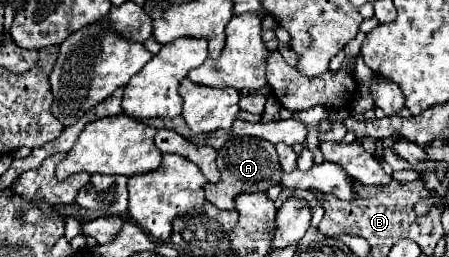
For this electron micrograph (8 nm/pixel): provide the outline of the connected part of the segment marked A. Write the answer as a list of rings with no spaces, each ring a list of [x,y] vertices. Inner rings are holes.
[[[232,137],[228,139],[220,149],[216,157],[216,165],[220,169],[220,181],[218,183],[206,183],[204,193],[206,201],[212,203],[218,209],[232,211],[234,209],[234,197],[240,191],[266,191],[268,187],[276,185],[282,175],[282,167],[276,159],[276,149],[272,143],[256,137]]]

